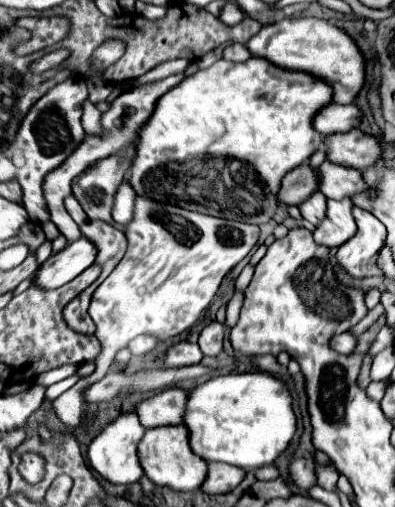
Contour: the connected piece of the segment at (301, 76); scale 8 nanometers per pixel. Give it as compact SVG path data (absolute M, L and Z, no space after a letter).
M250 57L248 61L242 61L242 63L220 59L214 65L210 65L208 69L200 69L194 75L186 77L184 81L180 81L176 87L172 87L168 93L164 93L158 99L152 117L146 121L146 125L140 129L140 135L138 135L138 143L136 143L138 155L136 155L132 171L130 171L130 183L132 183L134 191L136 191L136 195L148 195L150 199L176 203L176 205L180 205L184 209L206 213L206 215L220 213L220 217L226 217L226 219L234 219L234 221L242 221L242 223L254 223L254 225L264 225L276 215L276 211L280 207L278 195L280 195L280 189L282 189L282 177L288 171L292 171L294 167L306 163L310 159L310 155L316 153L318 147L322 145L324 137L314 129L314 117L316 117L316 113L320 109L324 109L326 105L332 103L332 95L334 95L334 91L332 91L332 87L326 81L314 79L306 71L290 71L290 69L276 67L274 63L270 63L264 57Z

